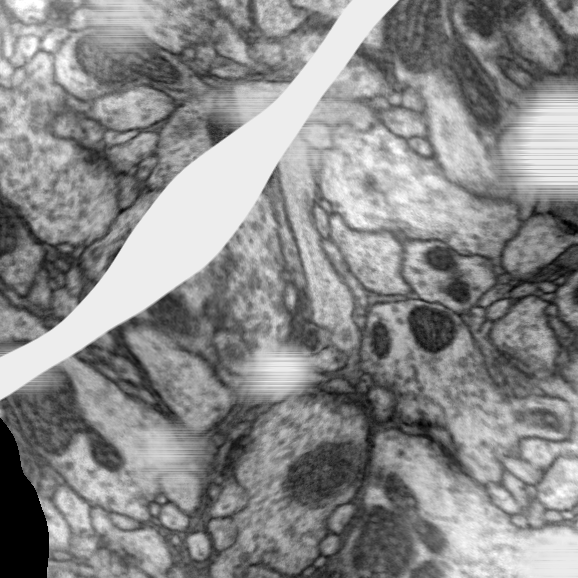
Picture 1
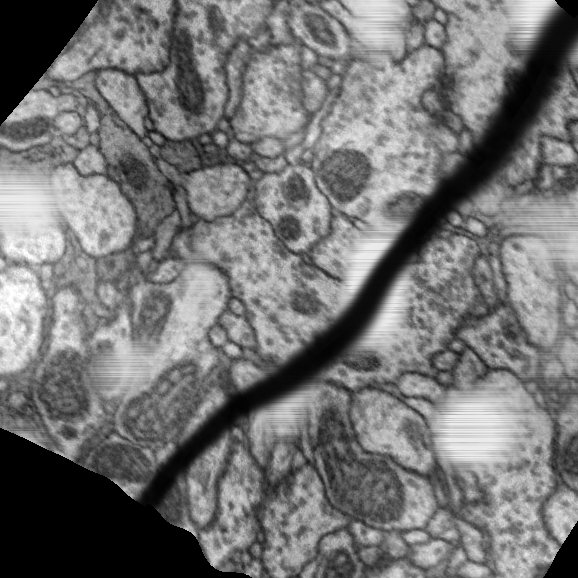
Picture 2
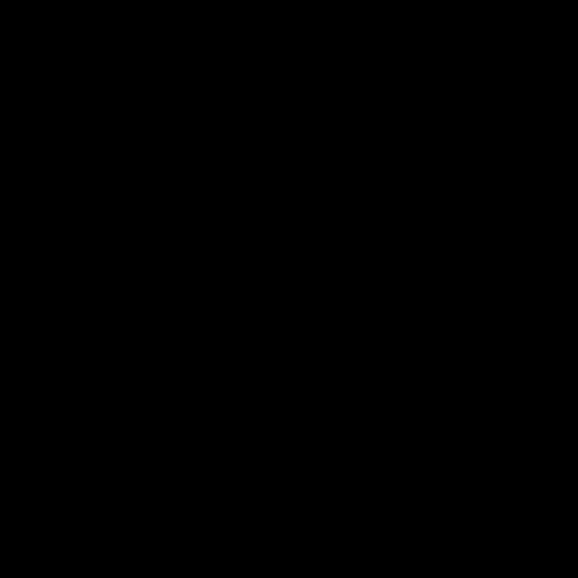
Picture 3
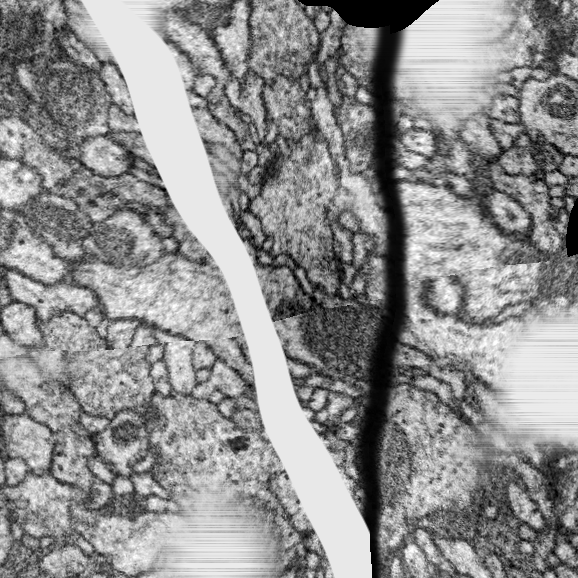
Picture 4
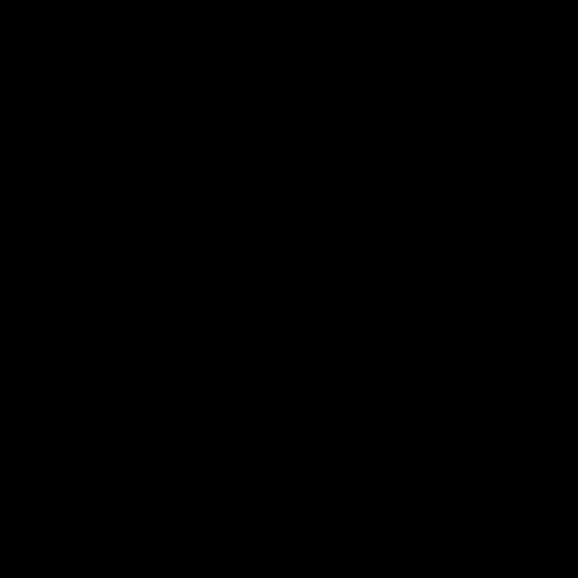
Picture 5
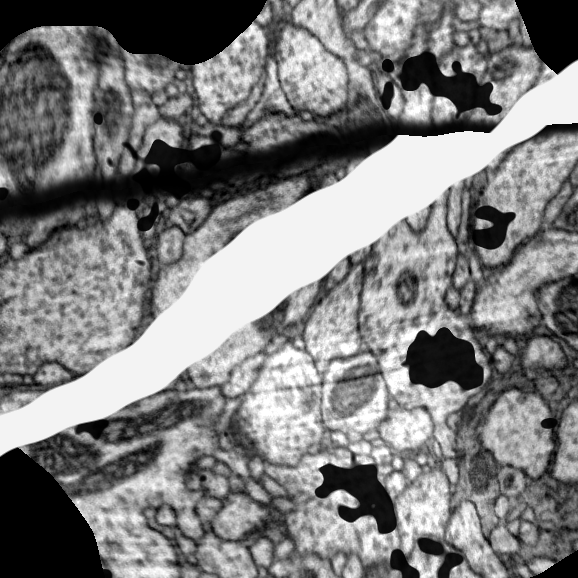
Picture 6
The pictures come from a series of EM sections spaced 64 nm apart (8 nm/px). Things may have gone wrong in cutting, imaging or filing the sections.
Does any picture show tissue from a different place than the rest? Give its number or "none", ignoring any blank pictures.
4

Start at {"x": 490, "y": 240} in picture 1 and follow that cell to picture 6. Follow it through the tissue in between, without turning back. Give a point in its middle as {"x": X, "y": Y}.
{"x": 403, "y": 292}

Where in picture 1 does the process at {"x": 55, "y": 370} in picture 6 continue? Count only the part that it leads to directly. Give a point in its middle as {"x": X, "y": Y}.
{"x": 341, "y": 517}

